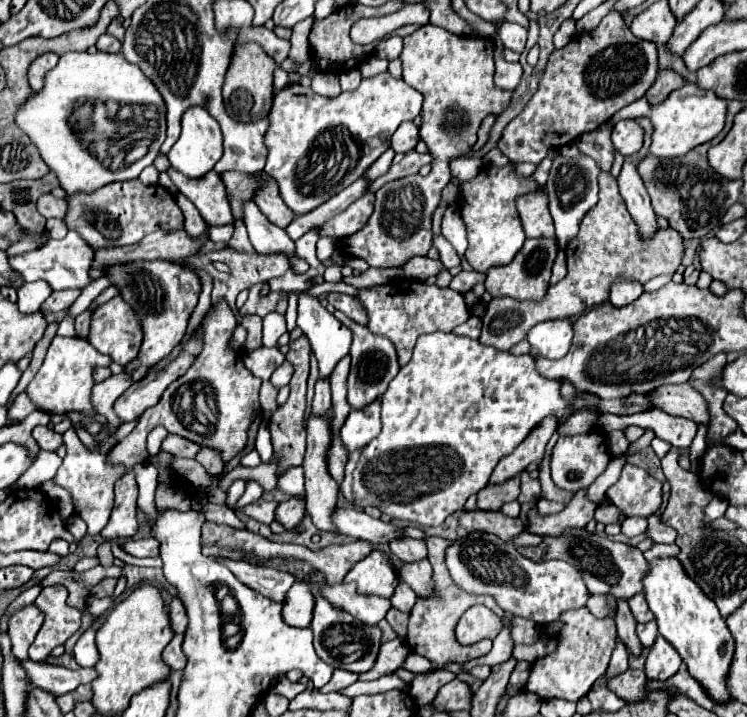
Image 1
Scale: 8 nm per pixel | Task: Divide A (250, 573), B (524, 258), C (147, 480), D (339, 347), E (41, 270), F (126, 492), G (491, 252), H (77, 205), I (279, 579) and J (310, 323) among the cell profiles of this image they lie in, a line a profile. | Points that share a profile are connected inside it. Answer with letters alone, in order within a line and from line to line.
A I
B
C
D J
E
F
G
H

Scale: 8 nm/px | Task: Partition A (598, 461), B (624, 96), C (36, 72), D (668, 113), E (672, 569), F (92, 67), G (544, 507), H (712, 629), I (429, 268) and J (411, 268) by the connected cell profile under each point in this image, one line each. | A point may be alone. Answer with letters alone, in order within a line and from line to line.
A
B
C
D
E H
F
G
I J

